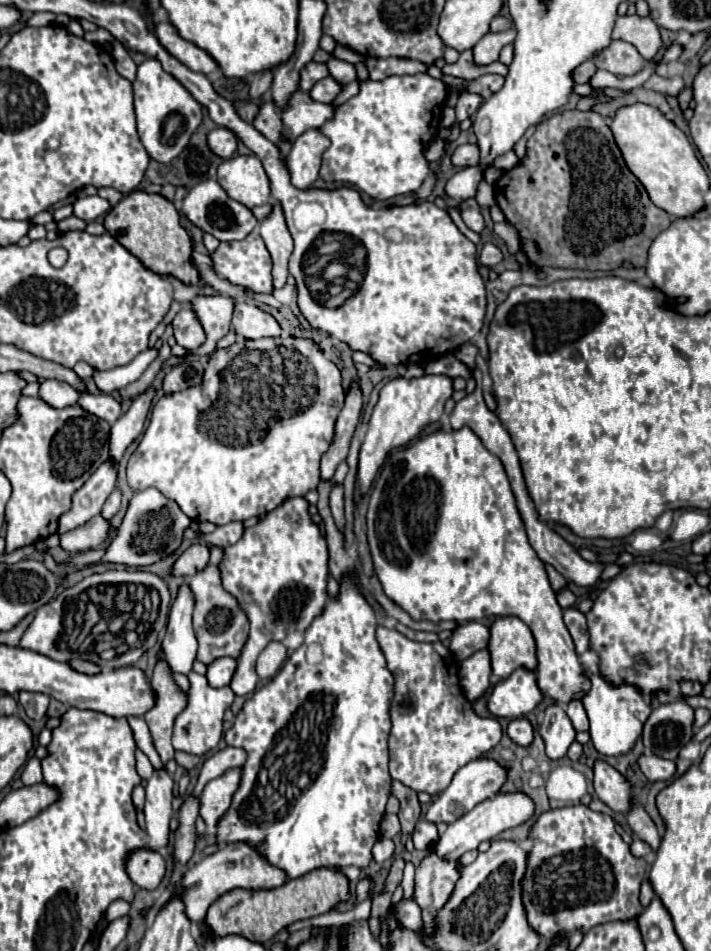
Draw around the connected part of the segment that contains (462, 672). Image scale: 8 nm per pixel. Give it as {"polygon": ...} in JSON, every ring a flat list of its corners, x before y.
{"polygon":[[477,650,473,656,459,664,459,684,463,694,473,702,487,688,491,678,491,660,487,650]]}

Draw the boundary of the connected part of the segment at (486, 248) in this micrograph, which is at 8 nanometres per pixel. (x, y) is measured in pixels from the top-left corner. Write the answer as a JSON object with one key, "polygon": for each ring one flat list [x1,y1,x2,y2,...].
{"polygon":[[483,244,481,254,479,254,479,264,481,266,491,268,491,266,495,266,501,260,503,260,503,254,501,254,501,250,495,244]]}

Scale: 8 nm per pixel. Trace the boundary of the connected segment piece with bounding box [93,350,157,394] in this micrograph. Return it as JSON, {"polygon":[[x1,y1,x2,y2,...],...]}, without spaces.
{"polygon":[[145,350,145,352,137,354,133,358,133,362,129,362,125,366,111,368,111,370,105,370,105,372,95,370,93,380,95,380,95,384,101,392,111,394,111,392,135,382,147,370,147,366,155,360,155,354,157,354,157,350]]}

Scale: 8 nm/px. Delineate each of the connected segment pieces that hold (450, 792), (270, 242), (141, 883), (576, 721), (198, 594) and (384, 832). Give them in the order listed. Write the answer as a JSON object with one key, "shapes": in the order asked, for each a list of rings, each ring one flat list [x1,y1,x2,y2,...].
{"shapes":[[[471,760,467,766,457,770,451,784,445,788,445,792,441,792,441,796,437,796,431,802,431,806,429,806,427,814,425,814,425,820,433,822,433,824,439,824,439,822,453,824,461,816,465,816,469,810,473,810,479,802,483,802,489,796,497,794,505,780,507,780,507,772,497,762,493,762,493,760]],[[275,204,271,216,259,224,259,232,273,258,273,286,275,290,283,288,289,276,287,260,293,252,293,238,287,230,283,210,279,210,279,204]],[[137,850,135,854,131,854,131,858,127,860,127,874,129,878,139,886,139,888,147,888,147,890,155,890,163,876,165,876,165,860,161,858,159,852,153,850]],[[569,702,567,716,571,718,575,730,587,730,587,714,585,714,581,702]],[[209,564,207,570,201,570,199,574,191,576,187,580,187,586,195,598,193,630,195,630,195,636,199,642,197,660,203,662,205,666,209,666,213,660,223,658,223,656,239,658,239,654,249,638,249,620,247,620,247,614,243,612,241,604,237,602,237,598,223,588,219,568]],[[385,814,383,822,381,822,381,836,395,838,397,834,401,834,401,824,399,824,397,814]]]}

